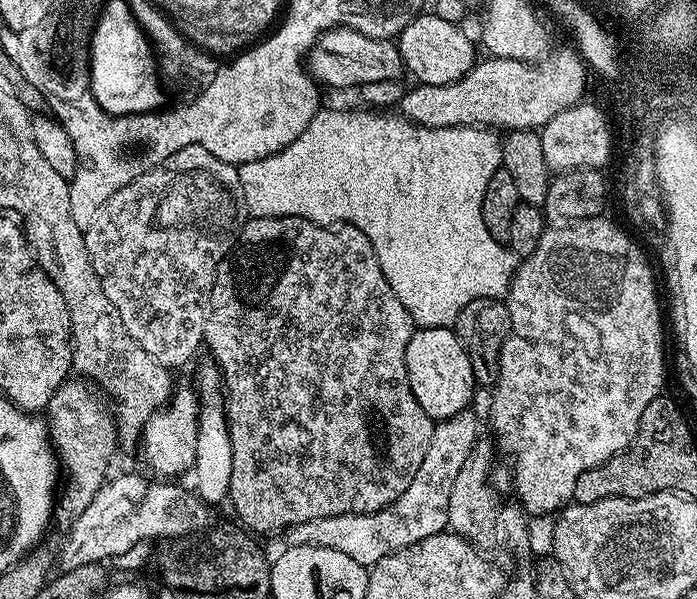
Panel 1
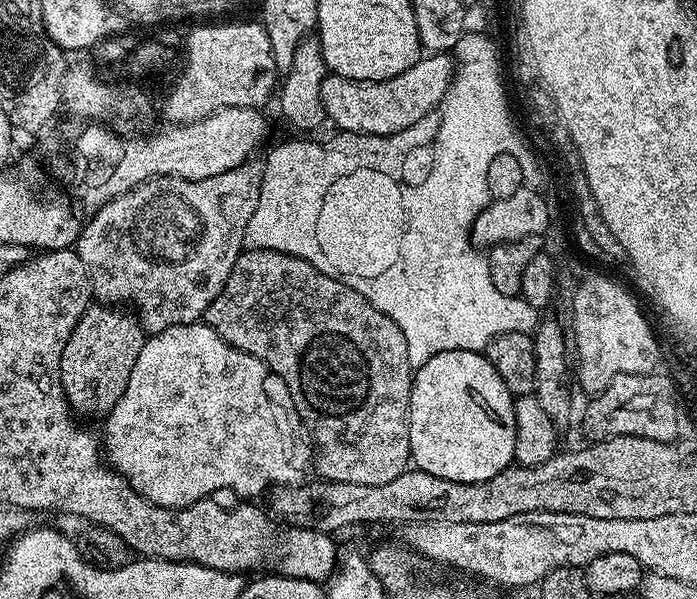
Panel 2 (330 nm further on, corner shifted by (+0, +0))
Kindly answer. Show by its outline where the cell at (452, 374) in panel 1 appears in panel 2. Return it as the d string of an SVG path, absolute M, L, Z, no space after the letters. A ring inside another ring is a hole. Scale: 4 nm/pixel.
M446 350L415 369L408 407L411 463L449 482L486 482L515 461L516 405L484 352Z

